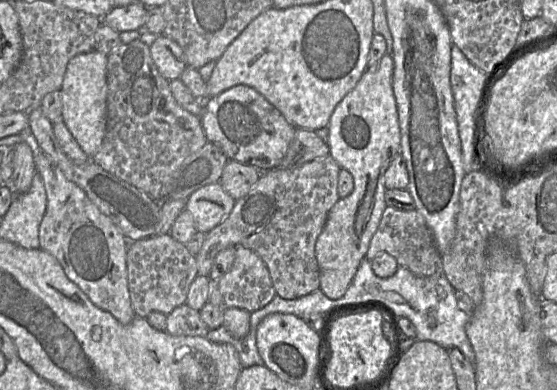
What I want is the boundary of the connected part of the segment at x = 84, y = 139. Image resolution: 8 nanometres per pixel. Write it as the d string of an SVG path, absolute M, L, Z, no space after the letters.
M92 50L71 58L60 89L63 121L82 150L92 158L103 142L107 121L107 55Z

